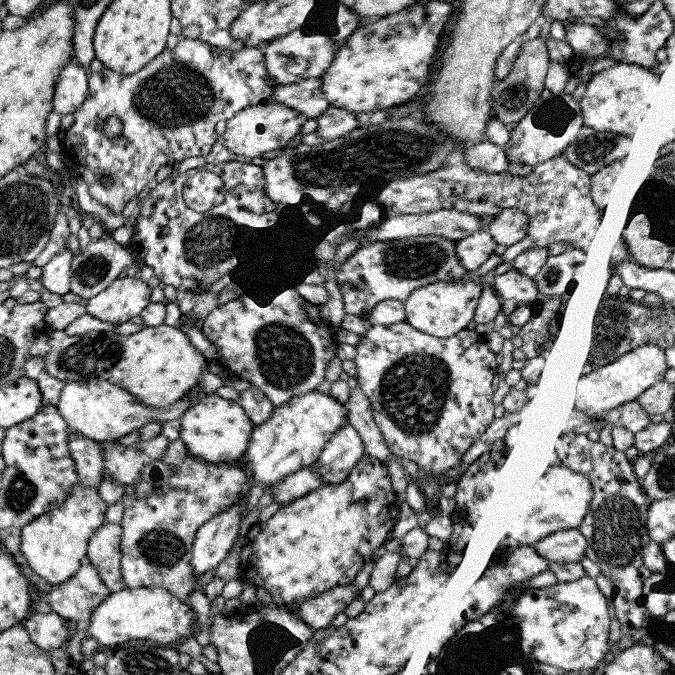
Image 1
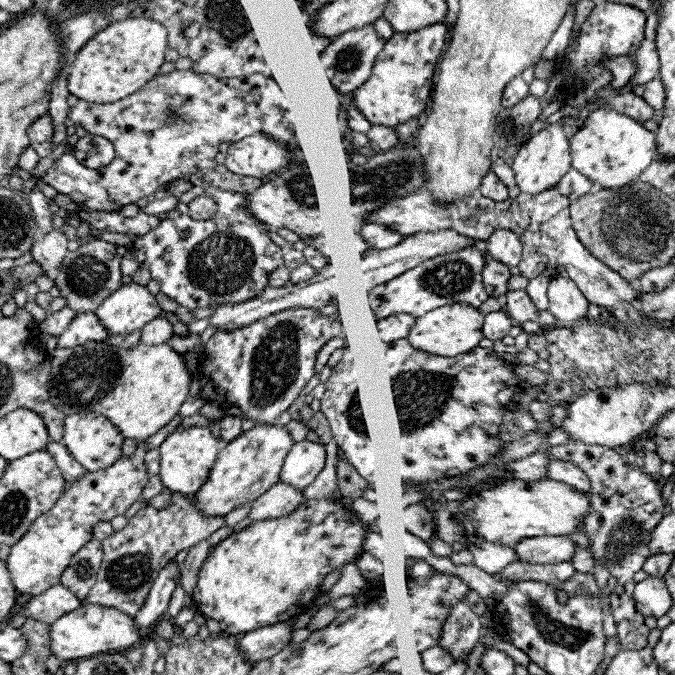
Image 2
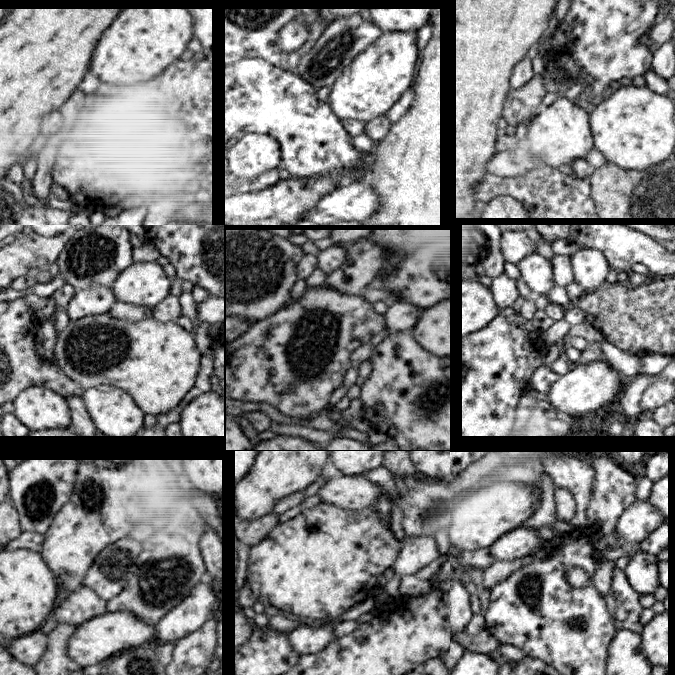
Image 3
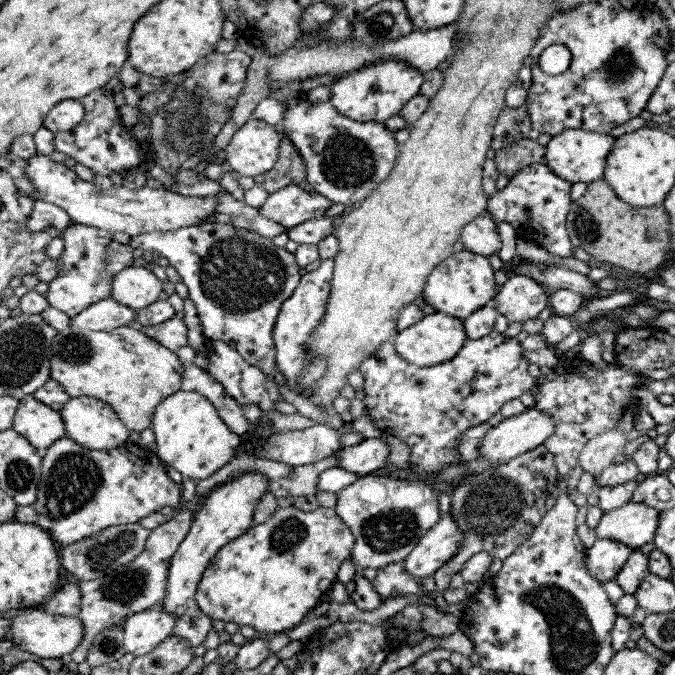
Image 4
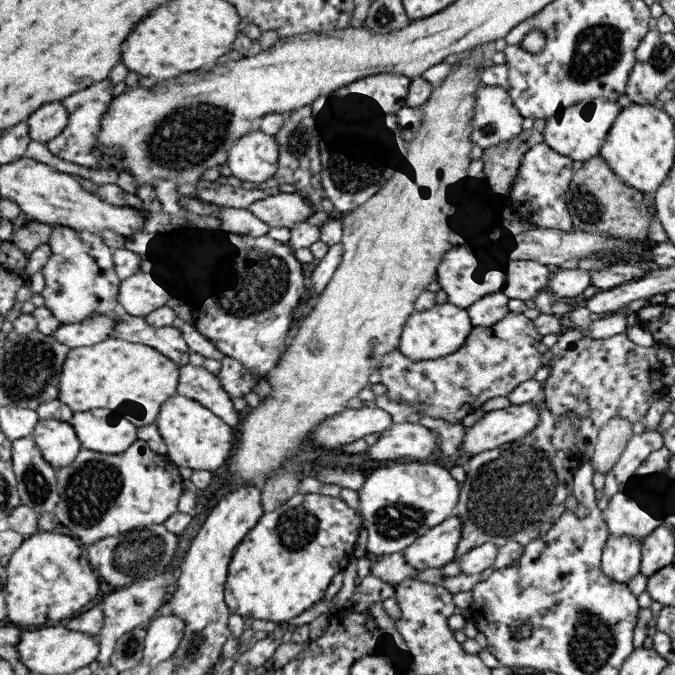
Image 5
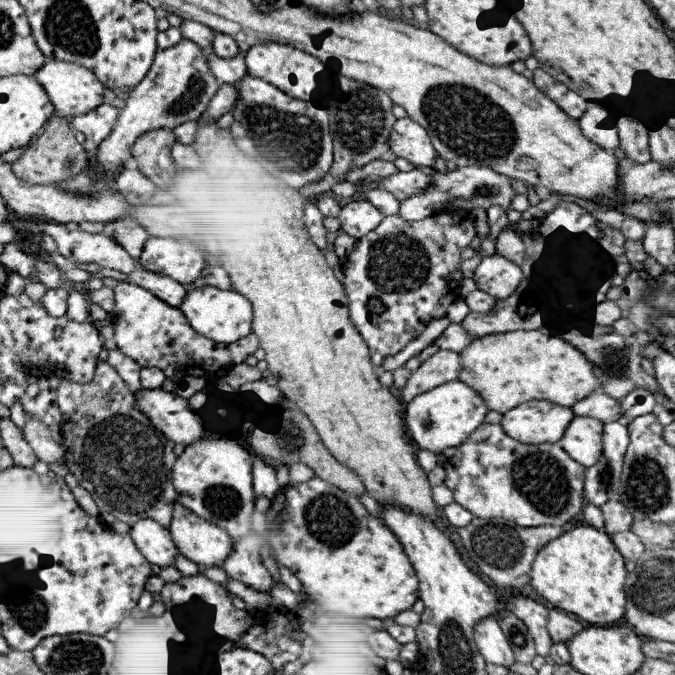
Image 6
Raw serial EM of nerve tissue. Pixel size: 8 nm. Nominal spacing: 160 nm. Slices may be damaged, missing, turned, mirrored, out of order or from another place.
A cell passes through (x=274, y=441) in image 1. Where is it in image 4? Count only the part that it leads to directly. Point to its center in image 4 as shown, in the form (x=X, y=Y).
(x=229, y=513)

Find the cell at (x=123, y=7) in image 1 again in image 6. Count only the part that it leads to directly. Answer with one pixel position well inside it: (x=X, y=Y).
(x=459, y=13)

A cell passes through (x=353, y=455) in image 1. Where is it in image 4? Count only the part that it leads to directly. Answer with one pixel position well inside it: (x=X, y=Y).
(x=368, y=457)

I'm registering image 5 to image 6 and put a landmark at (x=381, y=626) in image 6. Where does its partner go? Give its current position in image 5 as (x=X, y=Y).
(x=258, y=637)

